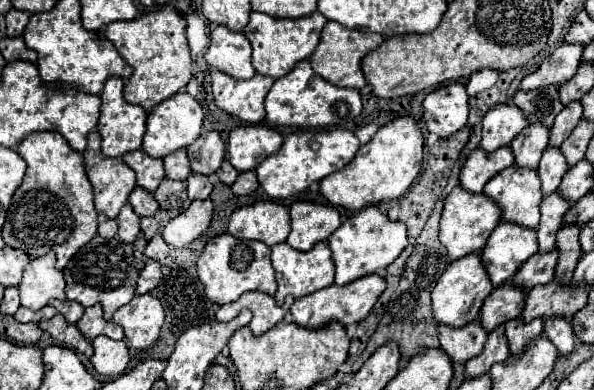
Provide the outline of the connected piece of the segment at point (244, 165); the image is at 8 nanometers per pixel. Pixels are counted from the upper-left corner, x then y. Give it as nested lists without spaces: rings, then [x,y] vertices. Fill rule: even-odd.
[[[241,124],[229,132],[227,152],[235,170],[255,170],[263,158],[275,154],[283,144],[281,134],[269,124]]]

